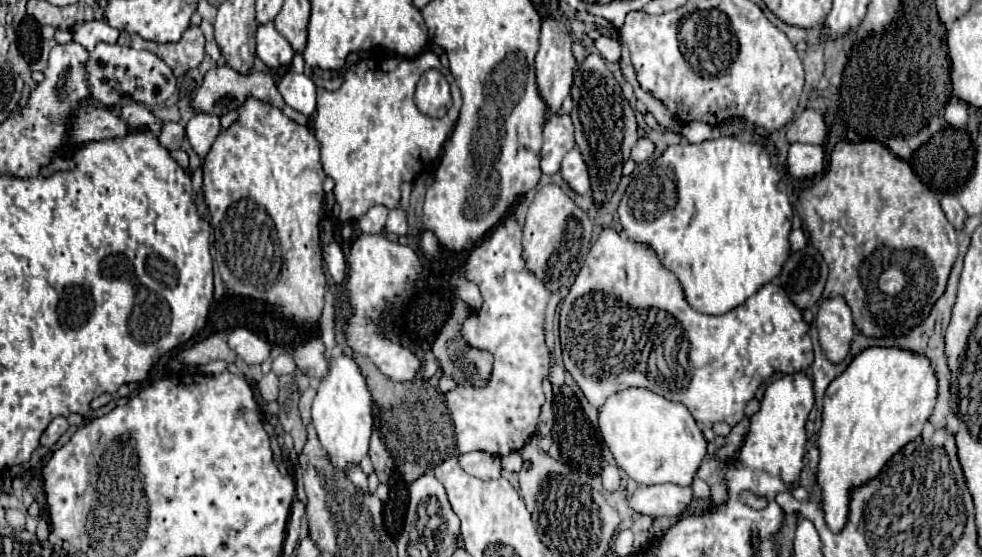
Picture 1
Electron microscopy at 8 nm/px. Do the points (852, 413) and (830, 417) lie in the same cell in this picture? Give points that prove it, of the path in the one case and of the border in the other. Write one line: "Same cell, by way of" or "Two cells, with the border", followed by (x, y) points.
Same cell, by way of (841, 418)

